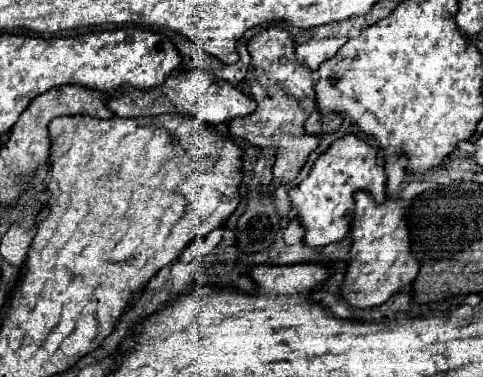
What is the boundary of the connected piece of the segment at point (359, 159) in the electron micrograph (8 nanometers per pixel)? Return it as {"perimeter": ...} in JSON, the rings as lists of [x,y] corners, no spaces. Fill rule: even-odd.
{"perimeter":[[[347,134],[331,144],[331,148],[317,158],[309,176],[295,188],[289,190],[291,204],[299,210],[301,224],[305,226],[305,244],[307,246],[327,246],[331,242],[339,242],[349,234],[355,200],[353,194],[357,190],[369,190],[377,202],[385,198],[385,170],[379,164],[379,150],[357,138],[355,134]]]}

